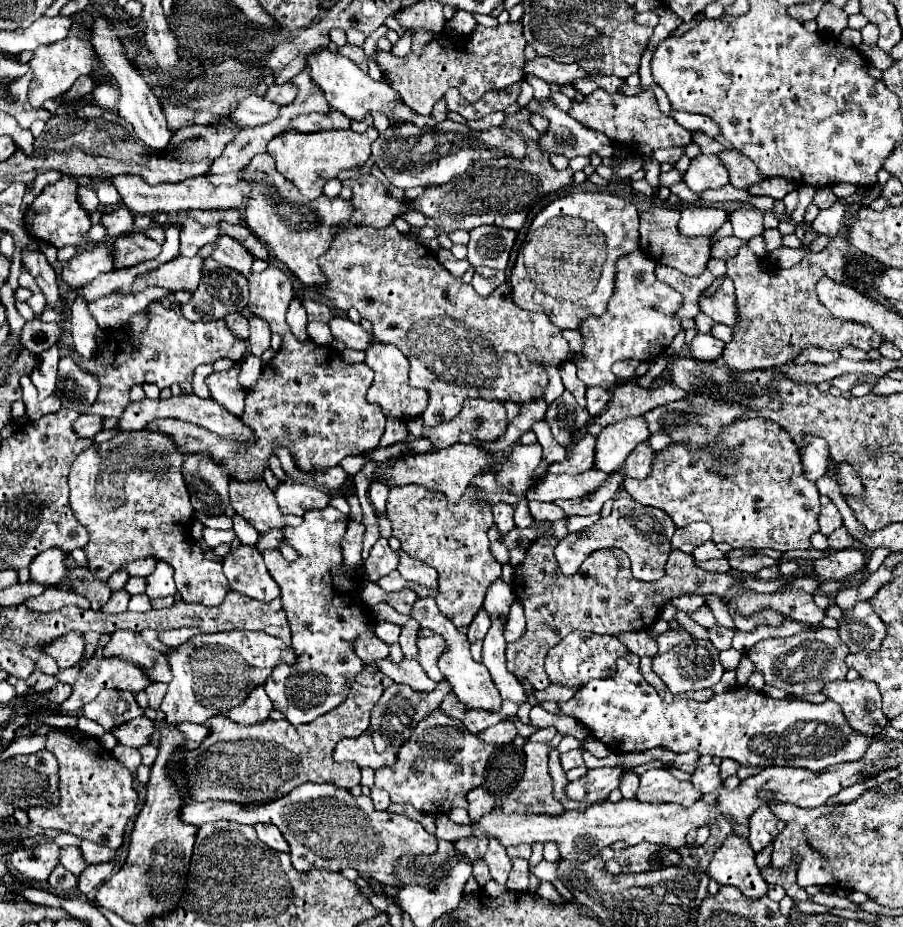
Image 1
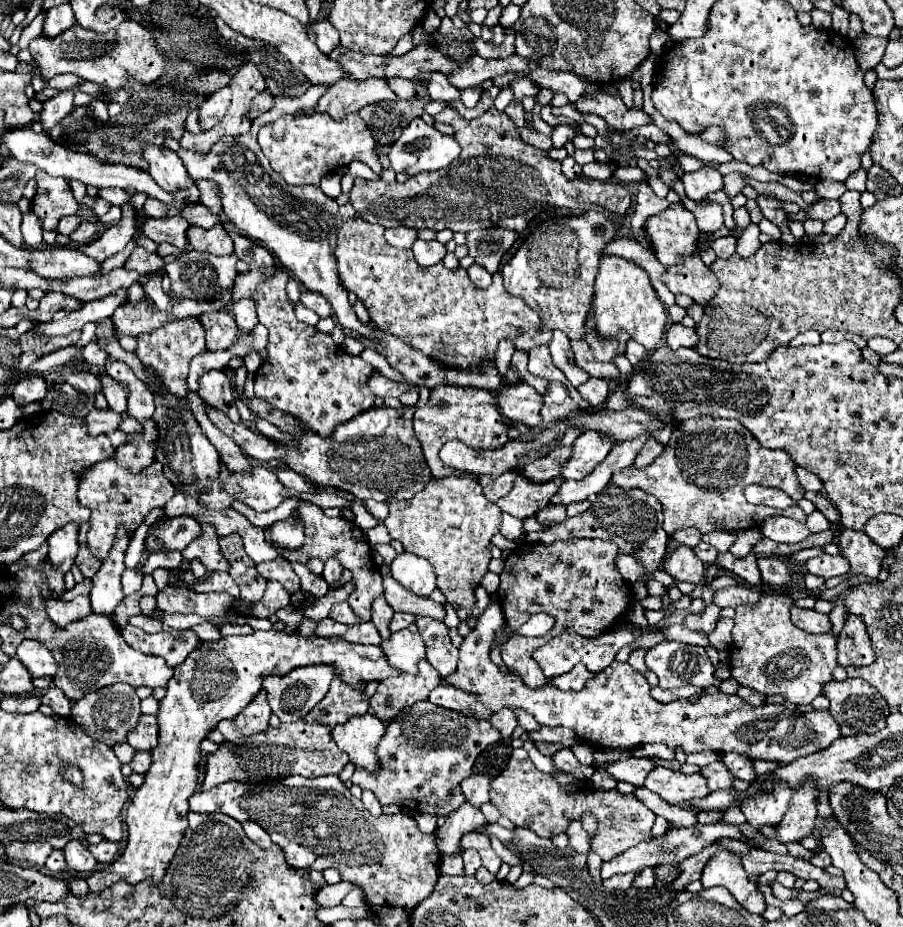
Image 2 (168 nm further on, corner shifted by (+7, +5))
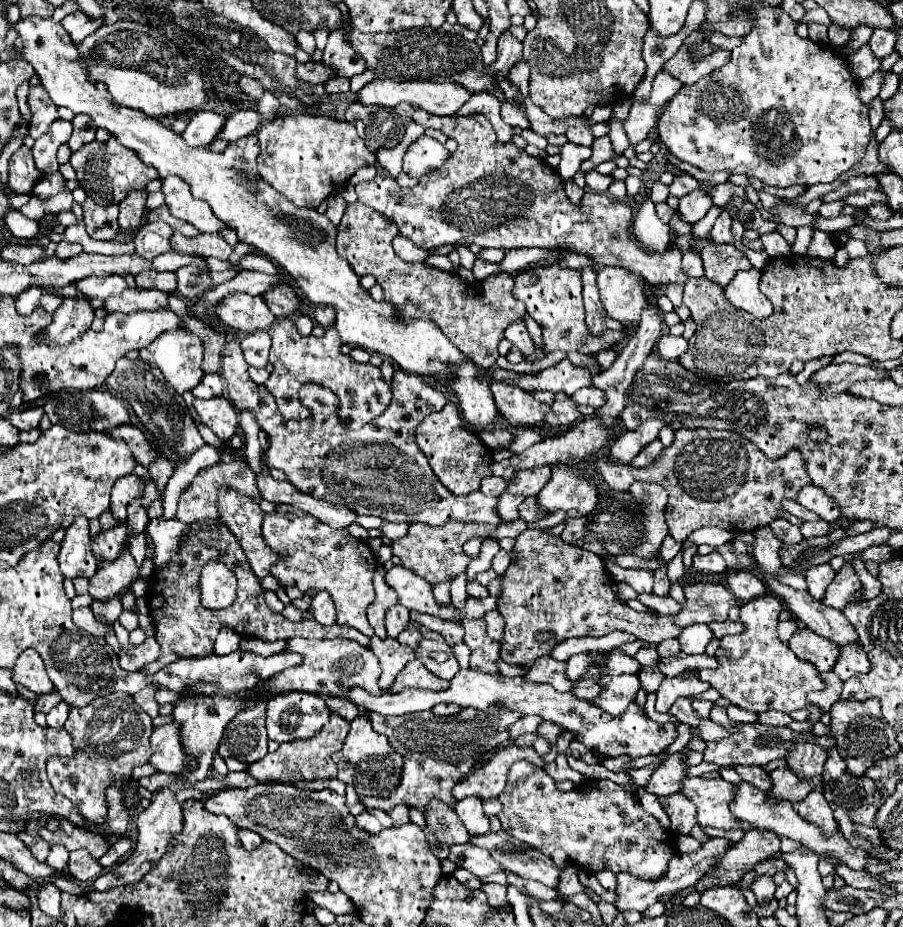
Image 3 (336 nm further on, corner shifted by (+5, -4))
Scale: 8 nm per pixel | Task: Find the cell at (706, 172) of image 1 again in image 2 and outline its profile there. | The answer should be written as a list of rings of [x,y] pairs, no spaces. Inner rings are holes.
[[[703,167],[695,173],[687,173],[681,181],[685,185],[685,195],[697,203],[703,201],[709,193],[723,189],[723,177],[715,167]]]

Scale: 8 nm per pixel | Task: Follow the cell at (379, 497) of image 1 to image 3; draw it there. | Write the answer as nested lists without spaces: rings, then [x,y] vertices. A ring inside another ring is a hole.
[[[383,520],[383,524],[381,524],[381,532],[383,532],[383,536],[387,536],[387,538],[393,542],[393,540],[405,536],[405,532],[407,532],[407,524],[405,524],[405,522],[399,524],[399,522]]]

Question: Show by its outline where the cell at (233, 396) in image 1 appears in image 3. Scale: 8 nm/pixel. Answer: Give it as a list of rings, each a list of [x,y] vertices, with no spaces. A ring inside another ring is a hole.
[[[213,396],[209,400],[195,400],[195,410],[205,426],[209,426],[221,440],[229,442],[237,434],[239,414],[225,396]]]

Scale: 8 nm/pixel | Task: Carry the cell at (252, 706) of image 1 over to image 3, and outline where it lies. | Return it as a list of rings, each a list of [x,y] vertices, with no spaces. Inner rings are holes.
[[[257,702],[249,710],[237,714],[225,728],[219,744],[221,758],[233,756],[245,764],[257,762],[267,754],[267,728],[265,728],[265,702]]]

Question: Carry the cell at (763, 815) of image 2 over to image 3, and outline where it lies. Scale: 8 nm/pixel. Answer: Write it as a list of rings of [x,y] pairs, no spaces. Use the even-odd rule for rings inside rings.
[[[787,766],[773,770],[771,774],[771,790],[769,790],[769,800],[779,802],[779,800],[787,800],[791,804],[803,800],[803,796],[807,796],[807,792],[811,788],[815,788],[813,784],[801,784],[801,780],[797,780],[797,776],[793,776],[793,772],[789,772]]]

